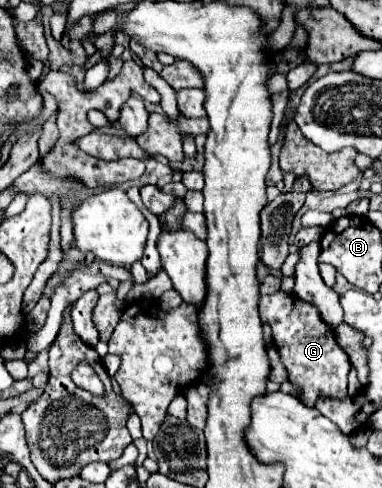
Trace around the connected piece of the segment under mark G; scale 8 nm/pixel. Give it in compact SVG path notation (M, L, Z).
M277 291L273 295L263 295L259 301L259 313L263 321L269 321L273 329L273 341L281 355L283 365L289 371L289 381L303 389L301 401L309 407L315 405L319 397L345 399L347 397L347 375L349 357L339 347L333 329L321 319L319 311L291 293Z

